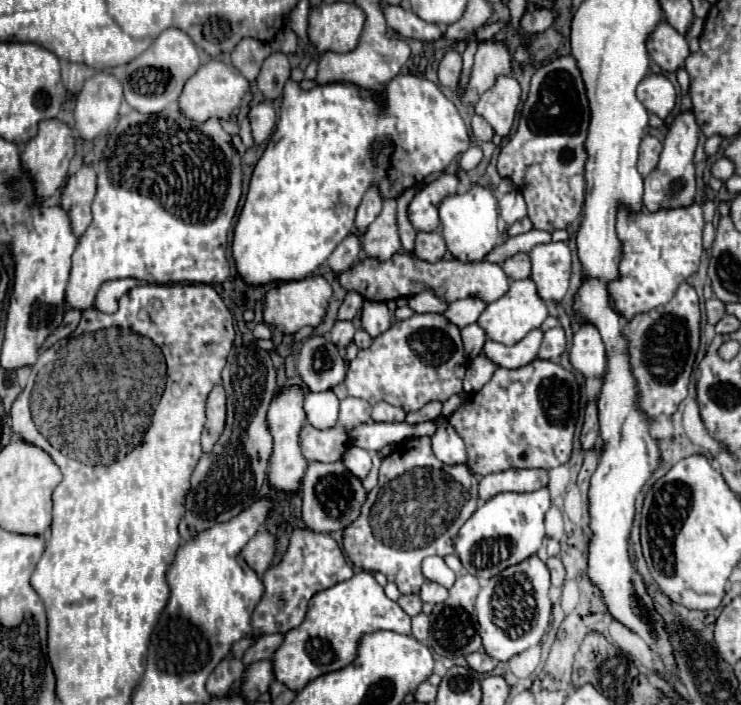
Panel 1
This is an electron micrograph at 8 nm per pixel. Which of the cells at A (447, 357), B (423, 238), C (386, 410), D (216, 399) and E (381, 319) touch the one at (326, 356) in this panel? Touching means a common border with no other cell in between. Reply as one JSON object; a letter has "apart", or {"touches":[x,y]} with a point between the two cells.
{"A":{"touches":[344,378]},"B":"apart","C":"apart","D":"apart","E":"apart"}

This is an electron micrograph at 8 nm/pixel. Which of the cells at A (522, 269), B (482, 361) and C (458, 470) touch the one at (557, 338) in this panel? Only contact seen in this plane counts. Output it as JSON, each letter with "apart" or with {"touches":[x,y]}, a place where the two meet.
{"A":"apart","B":"apart","C":"apart"}

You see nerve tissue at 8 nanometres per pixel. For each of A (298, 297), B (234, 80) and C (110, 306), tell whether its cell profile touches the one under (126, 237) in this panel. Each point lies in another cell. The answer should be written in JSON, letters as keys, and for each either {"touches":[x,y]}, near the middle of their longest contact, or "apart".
{"A":"apart","B":{"touches":[193,119]},"C":{"touches":[113,279]}}

